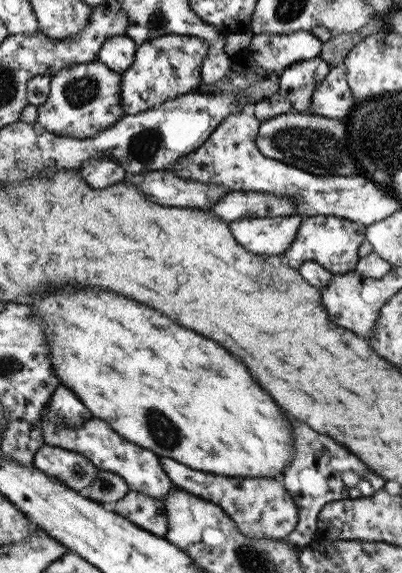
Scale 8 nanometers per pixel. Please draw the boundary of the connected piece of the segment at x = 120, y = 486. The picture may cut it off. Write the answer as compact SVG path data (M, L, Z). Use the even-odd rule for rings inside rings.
M99 469L94 482L83 493L90 499L107 505L120 500L128 491L129 486L121 476Z

